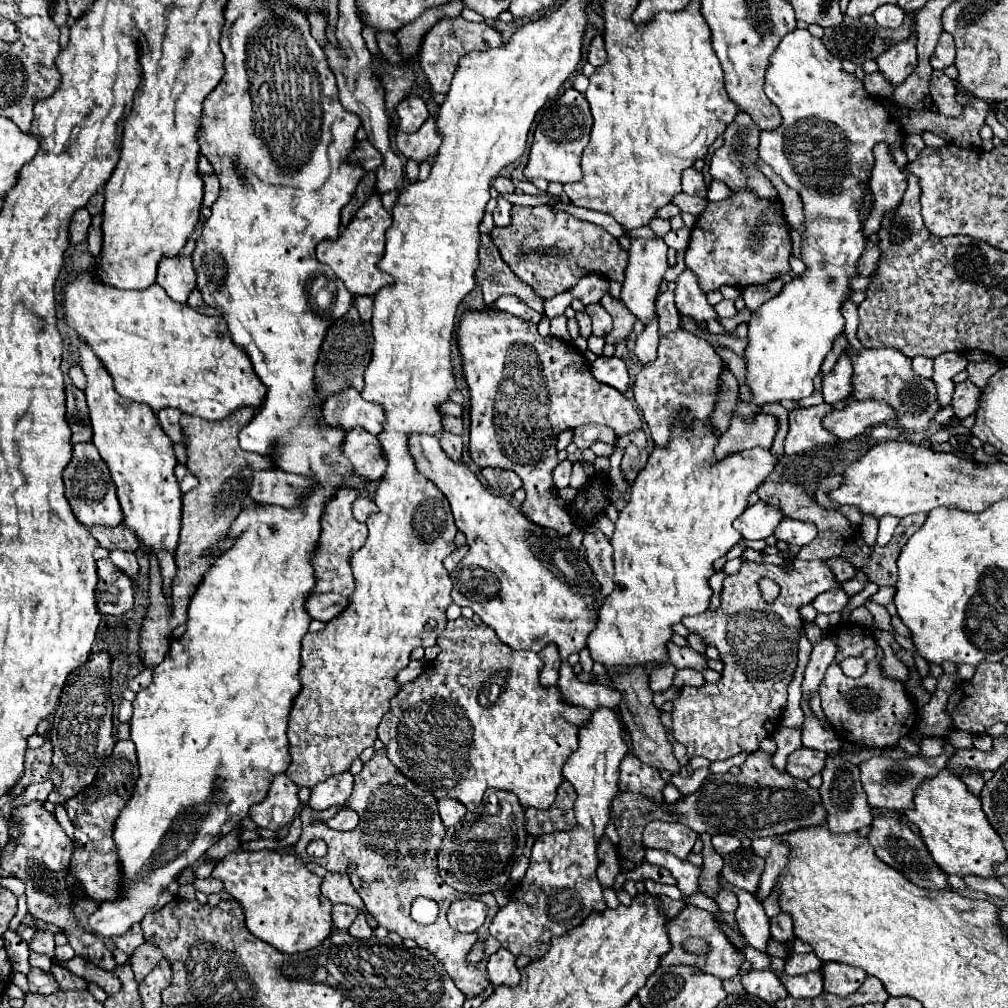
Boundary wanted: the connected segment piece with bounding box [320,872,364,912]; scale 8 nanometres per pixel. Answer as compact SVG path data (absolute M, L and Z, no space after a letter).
M326 872L322 878L320 892L332 902L332 904L348 904L360 912L364 912L364 902L356 894L356 890L350 886L350 878L346 874L336 874L336 872Z

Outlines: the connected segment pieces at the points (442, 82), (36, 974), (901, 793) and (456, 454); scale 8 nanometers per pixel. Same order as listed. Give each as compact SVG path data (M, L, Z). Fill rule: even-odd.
M460 16L458 18L442 18L422 38L420 66L426 74L432 90L446 94L448 88L450 88L450 80L452 80L452 76L458 68L458 60L462 56L466 56L472 50L490 50L490 48L496 48L496 46L502 46L502 34L496 28L492 28L484 22L474 24L474 22L468 22Z
M32 968L28 972L27 980L31 993L52 994L52 992L58 990L56 980L52 978L52 974L50 972L44 972L44 970L38 970L38 968Z
M944 739L944 752L936 758L924 758L924 756L914 756L914 758L904 758L902 764L900 760L888 758L888 756L878 756L870 758L860 764L860 780L864 784L864 792L868 794L868 804L872 808L882 808L882 810L894 810L894 812L904 812L908 808L914 808L914 792L922 786L924 780L934 778L940 770L946 768L948 758L954 754L954 748Z
M444 430L444 432L436 432L436 438L438 438L440 446L444 448L444 452L452 460L460 462L460 458L462 458L462 436L456 436L456 434L450 434Z

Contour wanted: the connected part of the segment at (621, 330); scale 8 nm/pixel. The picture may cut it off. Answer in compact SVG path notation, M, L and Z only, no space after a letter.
M606 294L600 304L604 306L604 310L606 310L608 314L612 314L612 320L614 320L614 328L612 328L612 332L606 336L606 340L608 340L610 344L624 342L624 340L630 336L630 332L632 332L632 326L634 326L634 322L636 322L636 316L624 306L622 300L612 300L610 294Z

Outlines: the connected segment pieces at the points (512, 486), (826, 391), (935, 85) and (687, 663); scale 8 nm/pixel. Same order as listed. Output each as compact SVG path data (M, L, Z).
M482 468L482 476L488 482L488 486L502 494L502 496L512 496L518 488L522 488L520 478L512 470L502 470L502 468Z
M842 354L834 368L822 376L822 394L824 402L834 404L840 400L850 398L852 394L852 364L848 362L848 356Z
M932 70L930 96L944 116L958 117L963 112L963 108L956 102L956 88L942 70Z
M668 644L668 656L672 656L672 666L676 668L692 668L692 670L706 670L708 664L706 664L706 654L698 654L696 650L692 648L680 648L676 644Z

